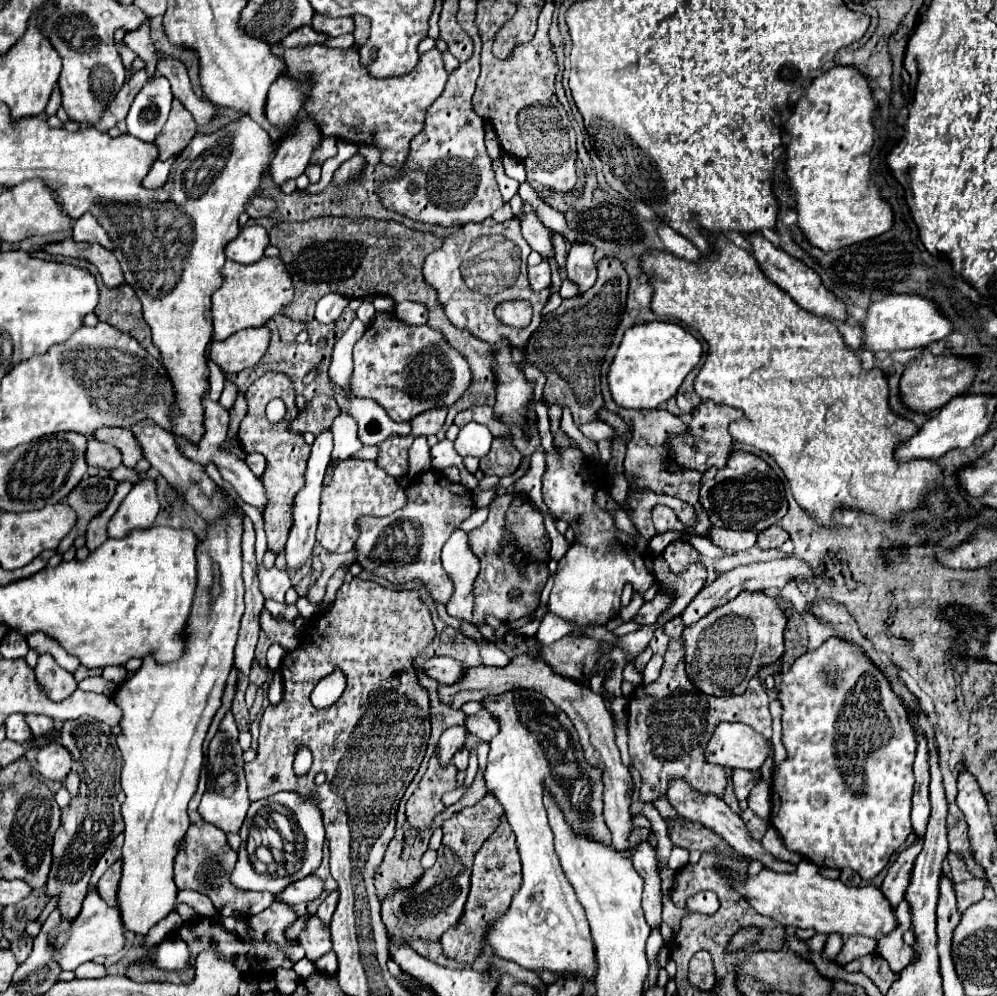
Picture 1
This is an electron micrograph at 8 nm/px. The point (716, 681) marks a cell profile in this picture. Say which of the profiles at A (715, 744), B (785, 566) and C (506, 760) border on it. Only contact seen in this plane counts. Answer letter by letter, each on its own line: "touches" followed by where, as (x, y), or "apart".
A: apart
B: touches (728, 601)
C: apart

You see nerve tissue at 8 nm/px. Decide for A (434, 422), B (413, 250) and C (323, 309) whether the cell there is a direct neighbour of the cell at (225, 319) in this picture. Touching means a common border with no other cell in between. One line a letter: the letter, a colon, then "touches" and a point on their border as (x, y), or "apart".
A: apart
B: touches (292, 283)
C: apart

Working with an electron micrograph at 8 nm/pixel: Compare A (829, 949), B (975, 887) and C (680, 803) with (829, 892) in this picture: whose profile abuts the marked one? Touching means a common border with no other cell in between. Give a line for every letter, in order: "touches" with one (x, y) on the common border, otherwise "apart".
A: touches (836, 932)
B: apart
C: touches (781, 871)

